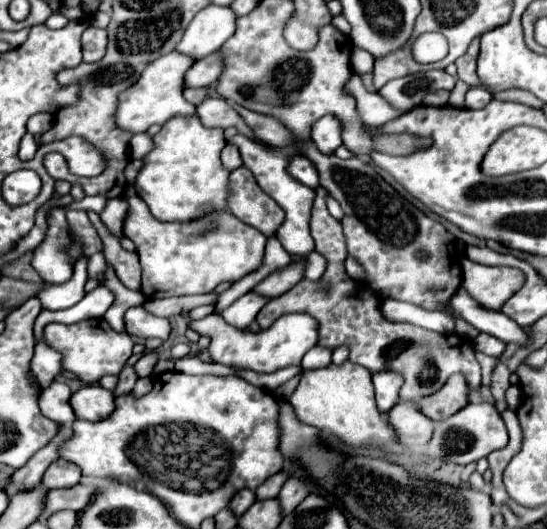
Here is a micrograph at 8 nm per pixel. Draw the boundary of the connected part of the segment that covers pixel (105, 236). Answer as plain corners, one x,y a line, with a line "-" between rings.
88,211
87,214
93,226
97,229
97,233
99,233
99,236
103,239
103,245
105,245
103,255
105,255
105,259
115,267
115,273
117,273
119,281
121,281
127,289
139,289
139,283
141,283
141,265
139,265
137,253
125,251
125,249
119,245
119,239
113,237
103,223
101,223
97,213

